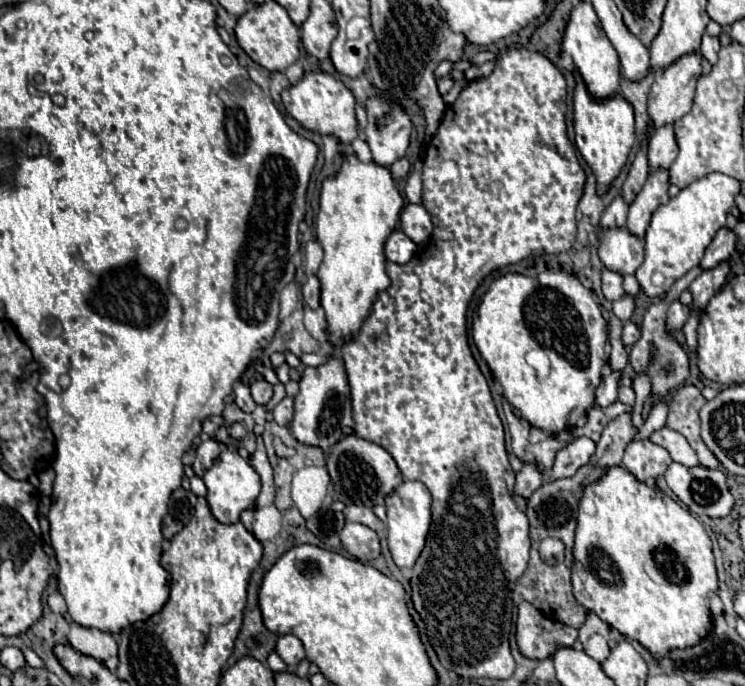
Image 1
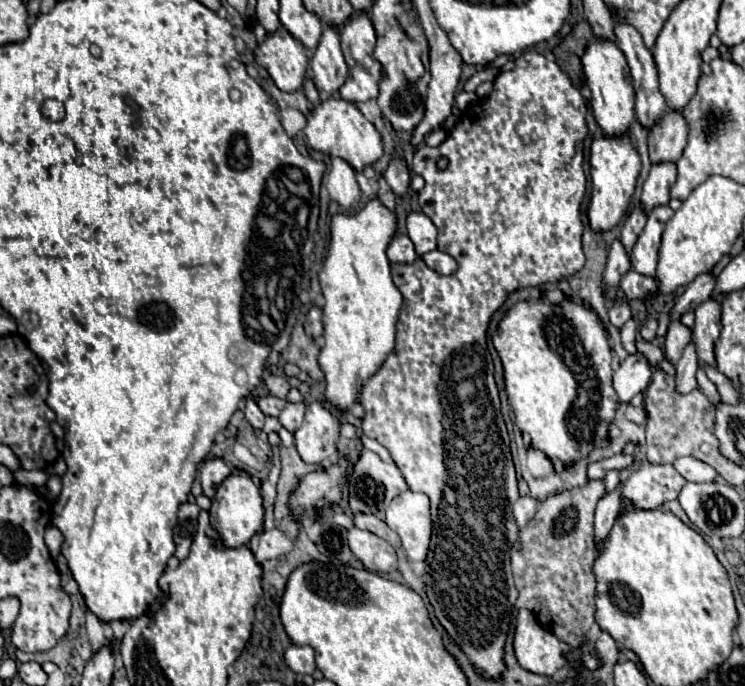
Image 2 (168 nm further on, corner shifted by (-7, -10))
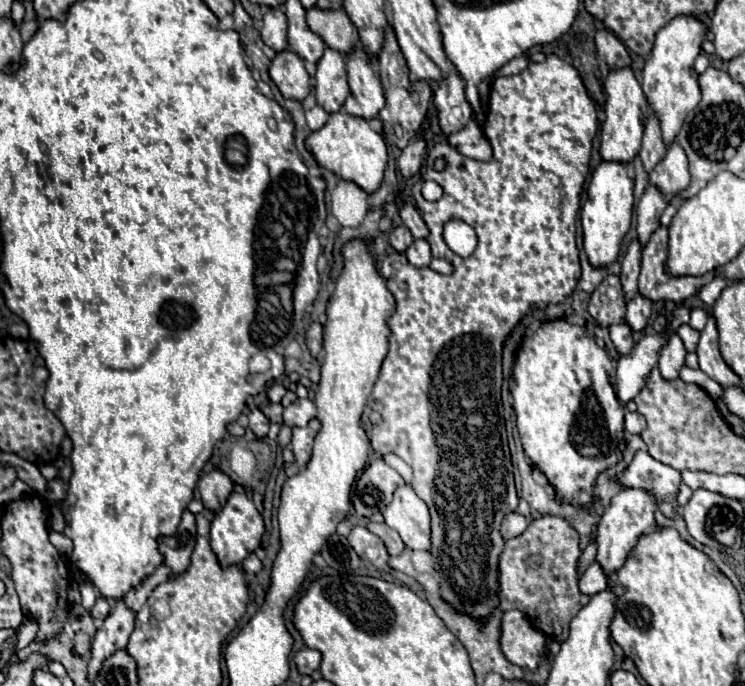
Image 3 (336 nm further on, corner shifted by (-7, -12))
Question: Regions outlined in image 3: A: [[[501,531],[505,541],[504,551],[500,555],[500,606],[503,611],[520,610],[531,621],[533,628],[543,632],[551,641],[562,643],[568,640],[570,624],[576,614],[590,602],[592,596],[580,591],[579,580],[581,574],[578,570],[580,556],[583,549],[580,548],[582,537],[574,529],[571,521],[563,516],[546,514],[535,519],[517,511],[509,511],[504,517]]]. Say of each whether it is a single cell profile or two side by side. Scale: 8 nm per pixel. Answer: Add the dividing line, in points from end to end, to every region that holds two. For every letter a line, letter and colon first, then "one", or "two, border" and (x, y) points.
A: two, border (530, 519), (528, 525), (518, 535), (505, 541)

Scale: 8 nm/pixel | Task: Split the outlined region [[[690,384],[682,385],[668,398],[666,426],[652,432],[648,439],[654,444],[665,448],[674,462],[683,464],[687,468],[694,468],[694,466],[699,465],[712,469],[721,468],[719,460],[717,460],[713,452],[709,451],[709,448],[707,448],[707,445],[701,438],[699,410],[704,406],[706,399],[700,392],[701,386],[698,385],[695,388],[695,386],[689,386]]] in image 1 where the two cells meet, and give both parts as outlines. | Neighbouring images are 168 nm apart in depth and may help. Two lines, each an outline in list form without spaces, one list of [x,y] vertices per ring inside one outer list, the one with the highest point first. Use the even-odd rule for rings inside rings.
[[[682,385],[668,398],[668,416],[666,425],[670,430],[675,430],[685,436],[689,445],[697,453],[697,459],[701,466],[707,468],[721,468],[719,460],[709,451],[703,442],[700,433],[699,410],[704,406],[706,399],[702,396],[701,386]]]
[[[667,425],[652,432],[648,439],[654,444],[665,448],[674,462],[683,464],[687,468],[700,465],[697,453],[691,448],[685,436],[675,430],[670,430]]]

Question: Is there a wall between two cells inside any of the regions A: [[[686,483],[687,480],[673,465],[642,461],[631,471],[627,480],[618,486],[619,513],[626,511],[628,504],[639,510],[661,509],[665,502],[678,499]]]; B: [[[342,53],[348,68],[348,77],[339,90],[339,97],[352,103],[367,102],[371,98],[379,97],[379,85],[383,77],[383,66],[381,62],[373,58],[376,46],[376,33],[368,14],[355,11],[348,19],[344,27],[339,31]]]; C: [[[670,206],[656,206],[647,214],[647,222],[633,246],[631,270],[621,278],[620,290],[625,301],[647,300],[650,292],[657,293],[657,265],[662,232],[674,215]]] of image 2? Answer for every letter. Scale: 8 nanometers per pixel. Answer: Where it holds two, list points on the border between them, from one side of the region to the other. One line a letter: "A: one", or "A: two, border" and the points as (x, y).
A: one
B: one
C: two, border (631, 269), (644, 274), (656, 279)

